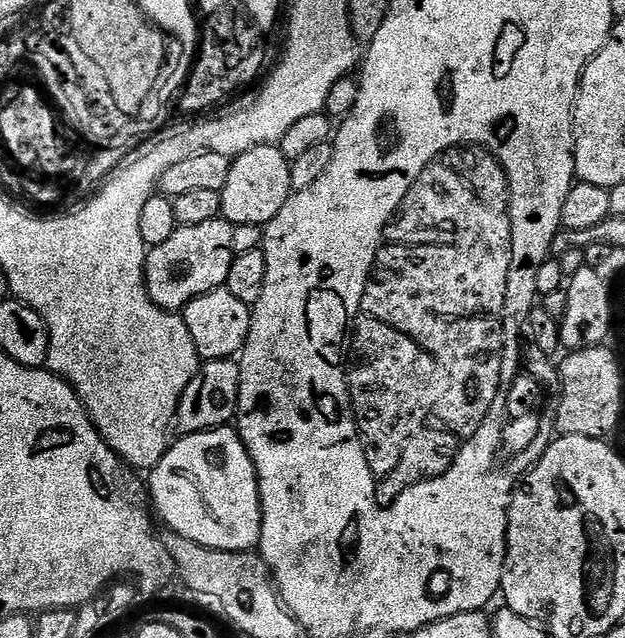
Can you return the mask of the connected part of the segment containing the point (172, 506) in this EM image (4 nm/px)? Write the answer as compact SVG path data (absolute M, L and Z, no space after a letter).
M209 428L174 440L147 477L156 516L185 540L223 552L253 551L261 541L257 470L236 428Z

